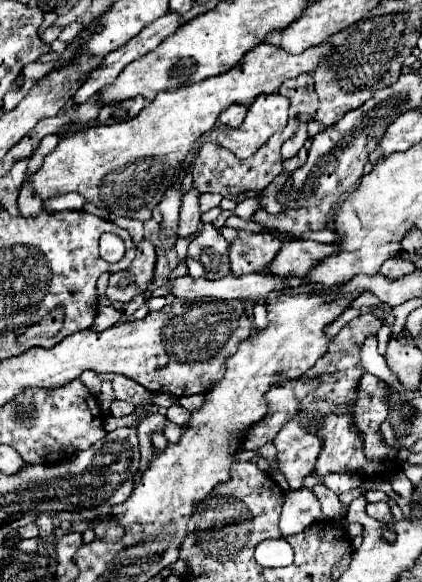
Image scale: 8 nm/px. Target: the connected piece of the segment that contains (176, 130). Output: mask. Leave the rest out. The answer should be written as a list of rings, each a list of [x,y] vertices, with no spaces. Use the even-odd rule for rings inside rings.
[[[261,43],[243,59],[243,65],[233,69],[231,73],[211,77],[211,79],[195,83],[195,85],[187,85],[183,89],[177,89],[175,93],[161,91],[155,97],[155,101],[145,105],[145,109],[129,121],[115,123],[115,125],[95,125],[89,129],[81,129],[73,135],[61,137],[59,145],[45,157],[41,169],[31,177],[31,185],[41,199],[49,199],[55,195],[65,195],[65,193],[75,191],[75,193],[81,193],[87,201],[93,201],[99,209],[105,209],[105,211],[113,209],[113,213],[117,213],[117,215],[147,221],[147,219],[151,219],[151,211],[155,209],[155,205],[159,205],[165,191],[171,187],[175,167],[185,163],[185,157],[191,151],[191,147],[195,145],[195,141],[203,133],[207,133],[215,127],[217,117],[229,105],[237,103],[237,105],[249,107],[259,95],[277,93],[285,79],[293,79],[293,77],[299,77],[303,73],[313,73],[319,67],[319,63],[325,57],[331,57],[333,53],[335,53],[335,49],[331,43],[311,47],[299,55],[291,55],[281,47]]]

